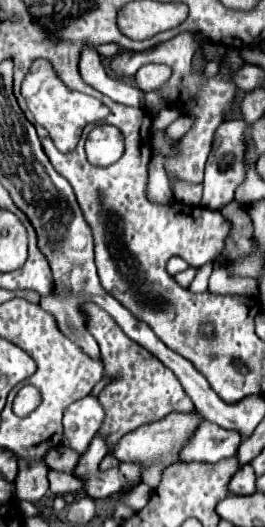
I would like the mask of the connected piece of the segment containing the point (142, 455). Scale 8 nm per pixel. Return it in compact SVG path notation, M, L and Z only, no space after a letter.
M172 412L172 414L168 414L166 418L162 418L158 422L152 422L152 424L146 424L146 426L140 426L136 430L128 432L110 450L110 454L114 458L118 458L120 462L138 460L138 462L144 462L146 466L152 464L150 468L146 468L146 484L154 488L158 484L158 480L160 480L162 470L176 460L176 452L180 450L180 446L184 446L184 442L188 440L188 436L192 434L192 430L196 426L198 426L198 416L194 416L194 414L182 414L182 412Z

